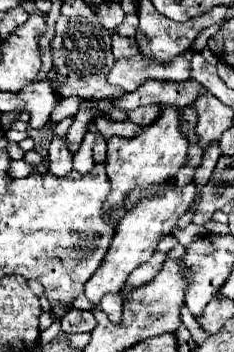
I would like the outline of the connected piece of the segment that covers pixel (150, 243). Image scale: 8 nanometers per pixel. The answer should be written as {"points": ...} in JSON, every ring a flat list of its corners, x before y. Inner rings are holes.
{"points":[[194,183,186,185,184,189,174,187,174,189,168,189,166,193,160,193,160,197,140,201,130,213,126,213,126,217,116,225,116,235,110,243,110,249,108,249,102,265,98,267,98,271,84,285,86,287,86,297,88,297,88,301,92,301,92,307,98,307,100,299,106,293,120,293,126,277,138,265,142,265,144,261,148,261,152,257,152,253,158,247,158,241,172,231,176,221,184,215,184,211,192,203,194,191,196,191]]}

